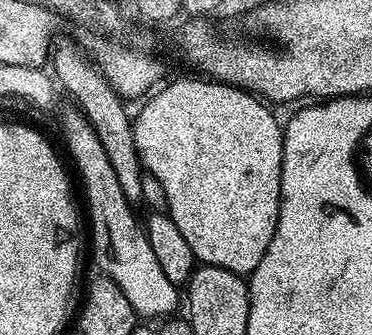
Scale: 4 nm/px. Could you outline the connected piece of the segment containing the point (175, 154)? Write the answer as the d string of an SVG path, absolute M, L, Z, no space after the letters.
M212 78L200 79L173 80L162 92L154 91L144 101L146 104L138 112L135 112L135 115L132 117L133 133L135 134L135 150L141 159L142 169L146 173L154 175L166 191L167 215L173 219L175 226L179 226L179 234L183 234L183 239L187 241L187 246L191 246L194 261L200 262L201 264L219 266L223 270L231 270L239 276L248 277L255 270L255 266L259 266L259 262L263 259L263 254L267 250L267 246L271 242L271 238L277 229L279 202L281 201L283 124L280 119L277 121L273 117L274 109L268 103L258 99L256 95L237 87L235 84L222 84Z

